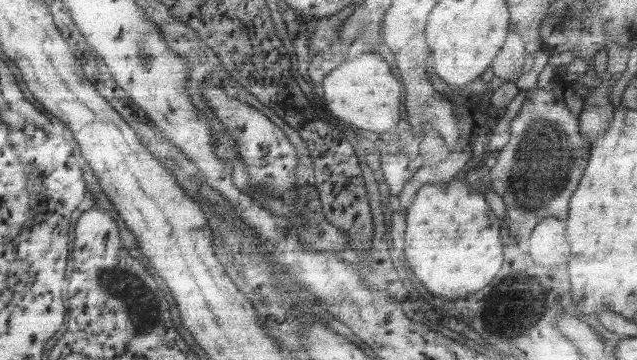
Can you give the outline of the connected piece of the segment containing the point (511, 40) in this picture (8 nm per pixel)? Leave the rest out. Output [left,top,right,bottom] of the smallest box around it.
[490,32,524,82]

